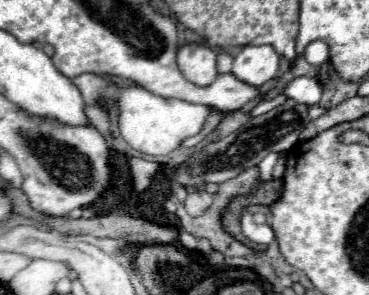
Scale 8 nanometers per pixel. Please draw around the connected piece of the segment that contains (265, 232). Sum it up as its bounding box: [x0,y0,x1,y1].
[242,212,274,244]

